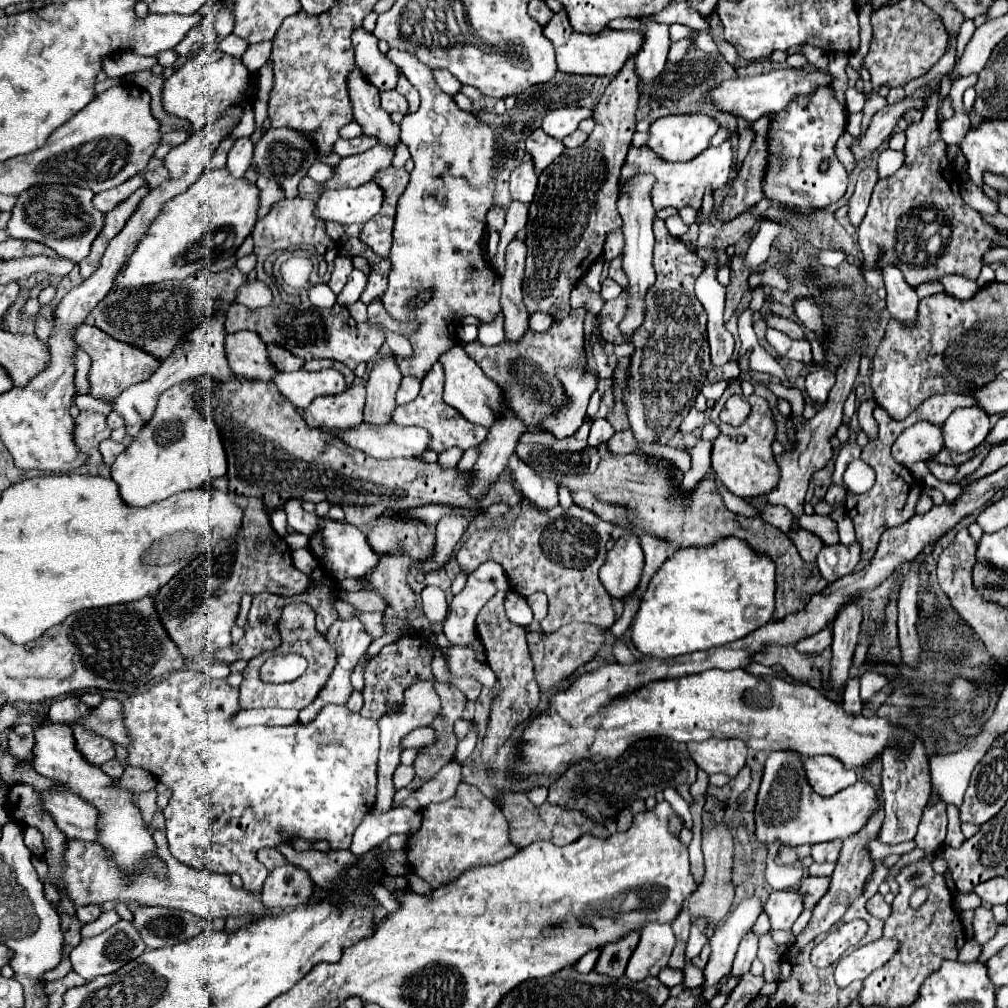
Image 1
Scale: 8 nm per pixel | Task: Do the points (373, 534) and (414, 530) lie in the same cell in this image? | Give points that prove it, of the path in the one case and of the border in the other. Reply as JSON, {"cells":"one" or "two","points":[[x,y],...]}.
{"cells":"one","points":[[394,531]]}

